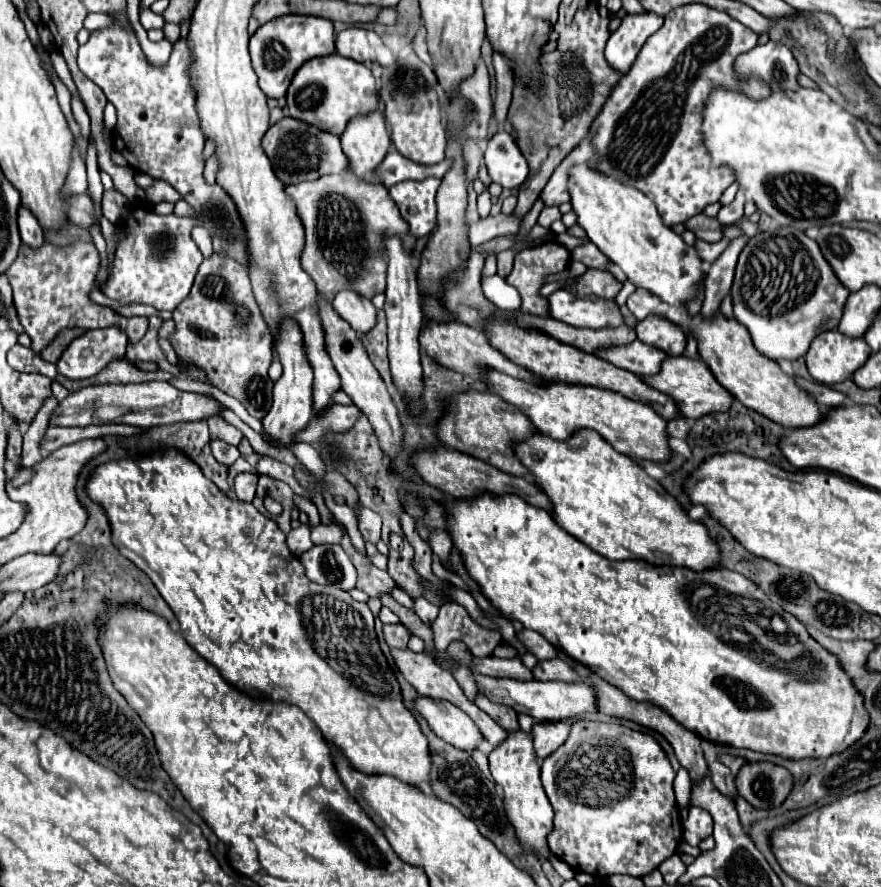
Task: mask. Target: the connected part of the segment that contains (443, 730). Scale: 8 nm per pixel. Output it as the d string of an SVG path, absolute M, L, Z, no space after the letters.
M421 696L417 698L415 708L425 716L431 730L447 744L465 752L473 752L479 748L483 734L479 732L475 722L471 722L471 718L467 718L465 712L451 702Z

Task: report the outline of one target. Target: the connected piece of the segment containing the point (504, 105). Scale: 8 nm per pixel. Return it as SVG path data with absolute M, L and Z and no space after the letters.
M497 52L493 54L493 66L497 72L497 98L495 98L495 116L499 120L499 124L507 118L507 110L511 104L511 92L513 92L513 76L511 76L511 68L507 66L509 62L499 56Z

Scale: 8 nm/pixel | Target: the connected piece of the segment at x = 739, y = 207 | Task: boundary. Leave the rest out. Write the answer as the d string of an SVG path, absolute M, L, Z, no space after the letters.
M739 190L739 192L737 192L737 196L735 196L735 200L733 200L731 204L727 204L727 206L723 206L723 208L719 210L719 214L717 214L719 222L721 222L723 226L737 222L737 220L743 216L743 206L745 206L745 202L747 202L745 192L743 192L743 190Z

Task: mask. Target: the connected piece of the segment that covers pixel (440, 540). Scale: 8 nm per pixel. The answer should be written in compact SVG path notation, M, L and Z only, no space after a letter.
M443 530L433 532L431 534L431 548L441 558L441 564L445 566L445 570L449 570L449 554L451 554L451 548L453 548L451 536L447 532L443 532Z

